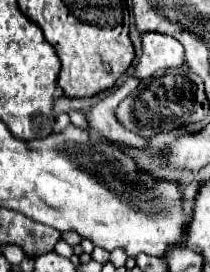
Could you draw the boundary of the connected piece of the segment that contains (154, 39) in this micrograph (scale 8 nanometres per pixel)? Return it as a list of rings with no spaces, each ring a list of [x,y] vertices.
[[[143,33],[141,35],[141,43],[143,43],[143,53],[141,53],[131,77],[147,79],[155,71],[181,67],[185,63],[183,61],[183,47],[181,47],[181,43],[175,41],[169,35]]]

